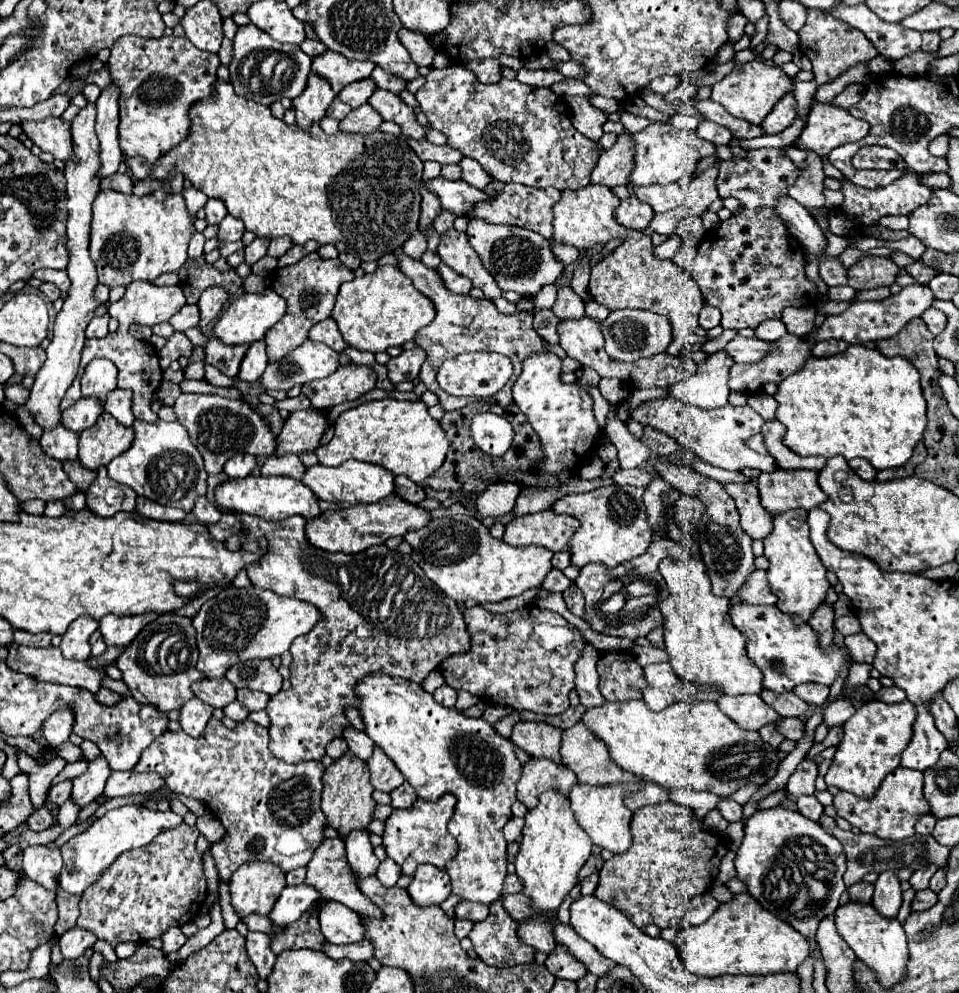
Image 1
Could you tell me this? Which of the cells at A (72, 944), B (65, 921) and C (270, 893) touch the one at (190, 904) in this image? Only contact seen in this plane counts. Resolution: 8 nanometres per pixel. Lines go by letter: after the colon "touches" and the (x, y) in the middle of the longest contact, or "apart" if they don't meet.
A: touches (88, 930)
B: touches (79, 910)
C: apart

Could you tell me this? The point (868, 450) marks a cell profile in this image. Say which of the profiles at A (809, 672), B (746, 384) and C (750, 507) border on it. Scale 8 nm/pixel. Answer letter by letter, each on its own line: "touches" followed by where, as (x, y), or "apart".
A: apart
B: touches (794, 372)
C: apart

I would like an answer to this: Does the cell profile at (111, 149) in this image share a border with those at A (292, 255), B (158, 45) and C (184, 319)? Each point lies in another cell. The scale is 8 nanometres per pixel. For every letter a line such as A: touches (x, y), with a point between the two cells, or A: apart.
A: apart
B: touches (119, 117)
C: apart

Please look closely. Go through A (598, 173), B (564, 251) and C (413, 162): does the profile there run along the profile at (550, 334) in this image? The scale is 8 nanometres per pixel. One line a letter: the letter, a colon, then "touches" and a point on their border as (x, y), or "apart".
A: apart
B: apart
C: apart

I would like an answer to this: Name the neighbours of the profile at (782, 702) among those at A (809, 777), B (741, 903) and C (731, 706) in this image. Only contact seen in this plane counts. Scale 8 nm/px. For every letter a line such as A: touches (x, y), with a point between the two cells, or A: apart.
A: apart
B: apart
C: touches (768, 705)

